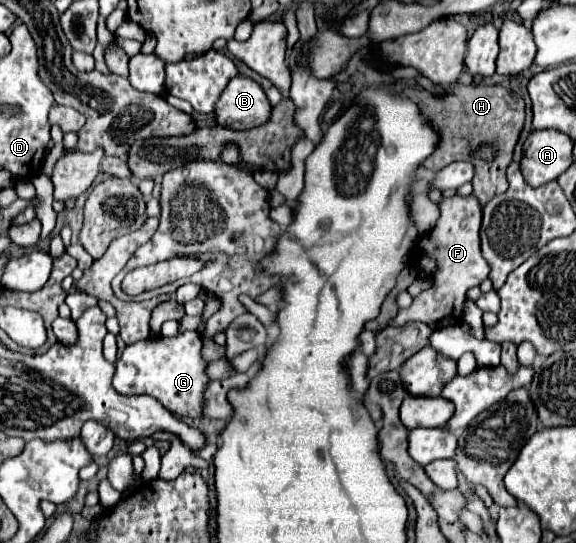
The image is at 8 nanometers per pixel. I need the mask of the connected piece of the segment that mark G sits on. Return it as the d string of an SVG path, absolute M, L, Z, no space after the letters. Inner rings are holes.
M187 330L175 338L159 336L129 344L115 362L113 388L119 394L151 394L175 416L199 418L203 416L205 388L211 382L207 376L209 362L203 358L201 348L203 340L195 330Z

